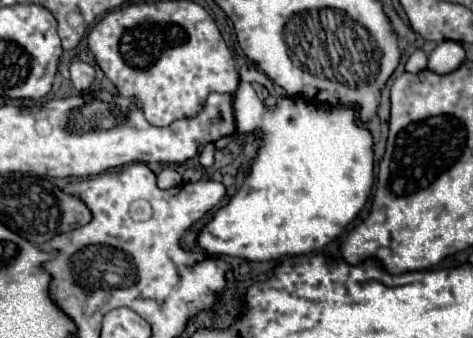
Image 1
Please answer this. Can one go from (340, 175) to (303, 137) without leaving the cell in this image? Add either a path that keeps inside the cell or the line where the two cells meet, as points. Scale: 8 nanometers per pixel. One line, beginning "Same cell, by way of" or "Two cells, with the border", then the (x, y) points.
Same cell, by way of (318, 156)

